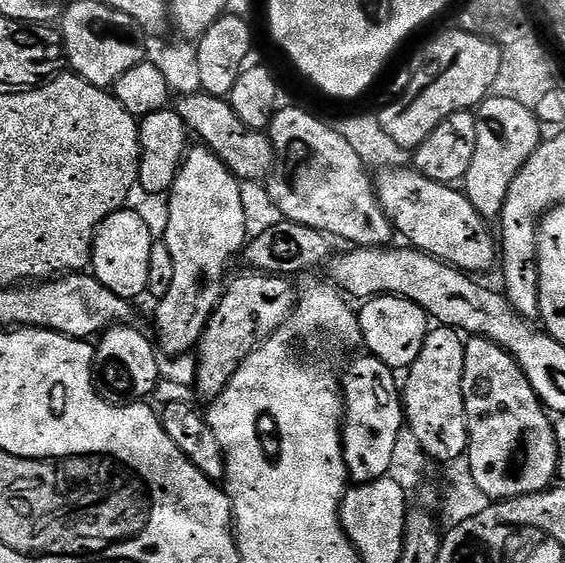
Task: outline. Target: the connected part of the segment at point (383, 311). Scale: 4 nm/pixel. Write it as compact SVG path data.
M374 295L372 299L364 300L359 307L359 318L360 342L365 343L364 350L397 373L404 372L413 364L415 357L419 357L431 330L429 314L415 305L415 301L398 295Z

